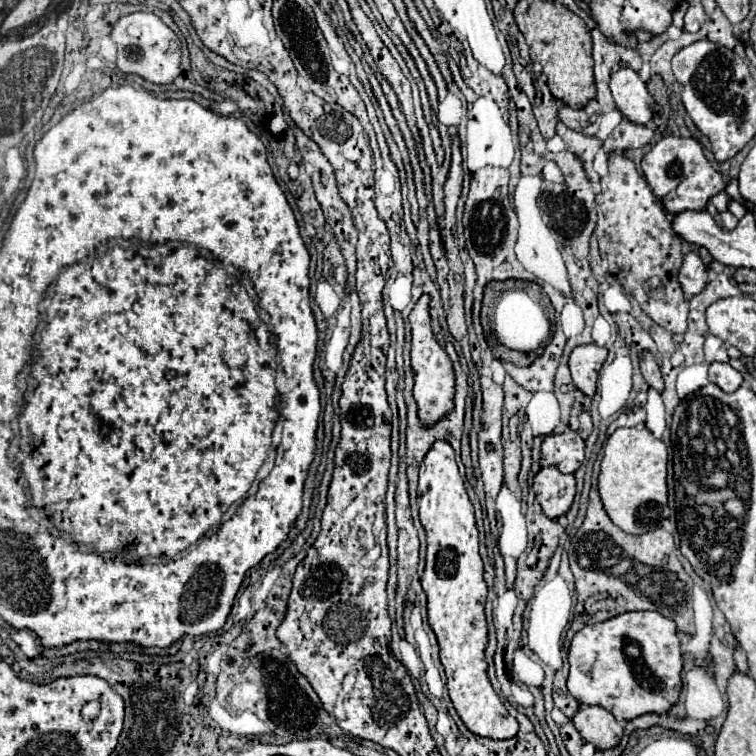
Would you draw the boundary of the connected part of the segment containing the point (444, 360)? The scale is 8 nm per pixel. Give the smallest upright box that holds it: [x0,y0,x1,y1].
[408,295,454,425]

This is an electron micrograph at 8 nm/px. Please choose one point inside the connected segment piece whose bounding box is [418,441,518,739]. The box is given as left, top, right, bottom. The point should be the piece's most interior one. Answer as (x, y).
(453, 581)

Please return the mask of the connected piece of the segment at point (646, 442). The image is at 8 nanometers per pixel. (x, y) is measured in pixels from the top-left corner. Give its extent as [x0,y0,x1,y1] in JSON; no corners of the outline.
[598,425,668,535]

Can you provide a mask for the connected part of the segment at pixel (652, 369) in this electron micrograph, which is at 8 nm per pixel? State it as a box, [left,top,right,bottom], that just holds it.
[640,351,664,393]

